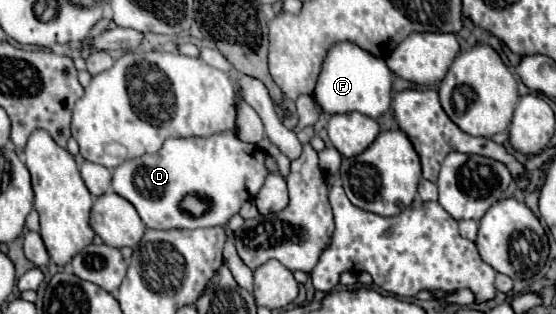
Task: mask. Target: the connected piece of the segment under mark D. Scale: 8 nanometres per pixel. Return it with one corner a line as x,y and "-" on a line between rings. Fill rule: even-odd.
234,132
208,138
170,138
156,154
146,154
120,164
112,174
112,190
126,198
148,228
206,228
226,226
246,200
252,200
266,178
264,152
258,146
242,144
-
196,194
208,204
202,216
192,216
180,204
184,196

